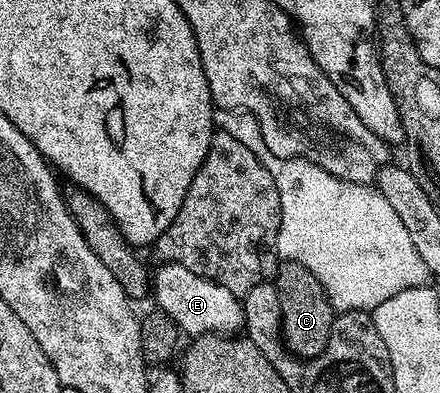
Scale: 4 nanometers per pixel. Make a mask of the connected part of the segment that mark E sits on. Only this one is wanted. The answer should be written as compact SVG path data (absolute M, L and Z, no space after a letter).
M166 262L158 265L158 270L154 269L151 274L151 298L154 298L156 309L163 311L181 329L182 335L196 336L198 334L227 334L236 335L244 327L244 312L241 307L242 299L236 294L232 294L223 284L215 284L209 278L199 276L191 272L191 268L183 268L174 262Z

